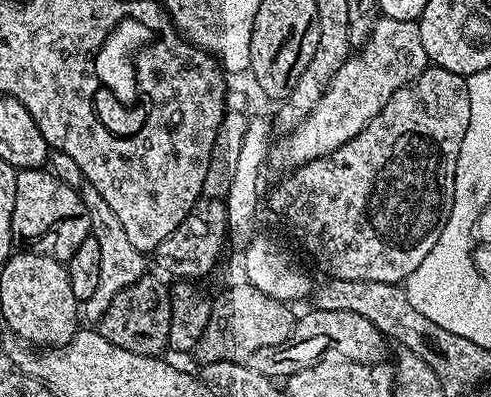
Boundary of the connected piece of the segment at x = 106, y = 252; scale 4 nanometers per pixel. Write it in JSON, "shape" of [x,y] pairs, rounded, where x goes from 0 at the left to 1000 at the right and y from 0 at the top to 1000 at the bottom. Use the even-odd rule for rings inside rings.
{"shape":[[[171,458],[169,469],[159,474],[163,496],[177,521],[179,537],[185,539],[185,589],[183,599],[198,607],[198,617],[206,617],[206,698],[198,705],[198,728],[181,751],[167,756],[165,793],[171,806],[177,804],[179,816],[200,816],[208,804],[214,778],[222,778],[222,758],[230,758],[230,748],[238,748],[238,738],[246,738],[246,728],[255,728],[263,718],[271,718],[271,708],[279,708],[301,680],[293,635],[283,632],[263,610],[263,597],[255,589],[255,574],[246,569],[246,557],[238,557],[238,537],[230,537],[230,526],[222,526],[214,496],[206,496],[206,486],[198,486],[198,476],[189,476],[189,466]]]}

